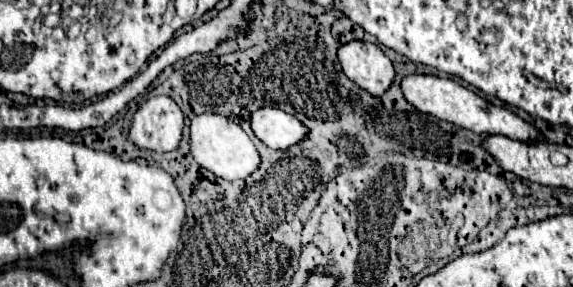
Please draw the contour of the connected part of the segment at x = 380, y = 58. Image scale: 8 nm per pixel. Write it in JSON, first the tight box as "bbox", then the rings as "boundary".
{"bbox":[338,41,396,97],"boundary":[[[352,41],[342,45],[338,59],[346,77],[374,97],[382,97],[394,81],[396,71],[392,61],[374,43]]]}

